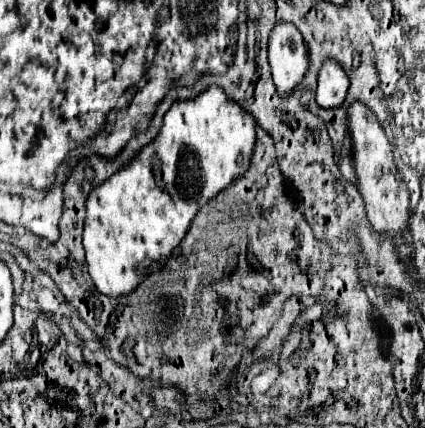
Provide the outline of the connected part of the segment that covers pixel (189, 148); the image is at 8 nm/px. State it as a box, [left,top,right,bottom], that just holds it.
[84,87,256,297]

